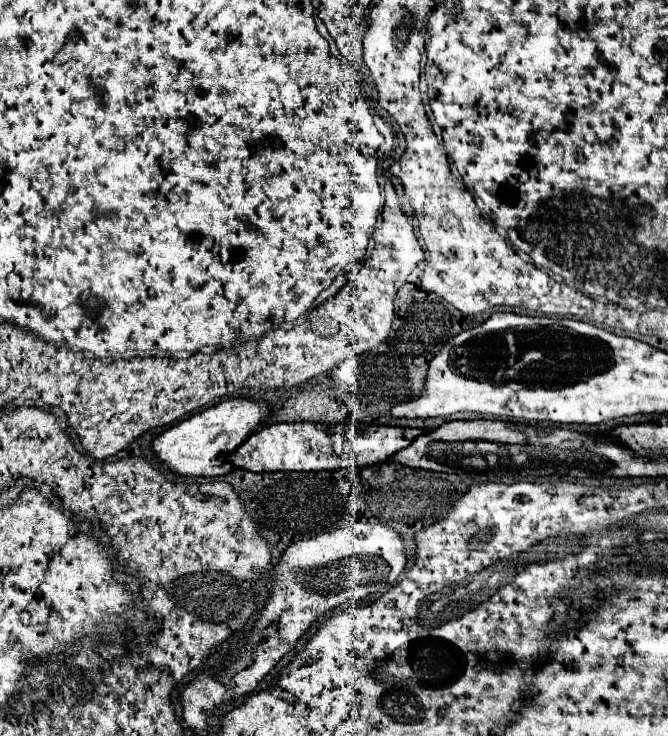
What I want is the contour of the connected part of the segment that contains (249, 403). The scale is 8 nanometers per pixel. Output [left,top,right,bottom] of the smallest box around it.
[149,398,271,478]

